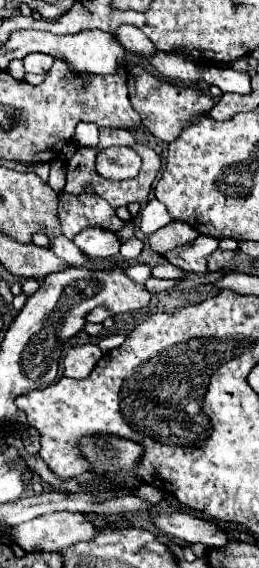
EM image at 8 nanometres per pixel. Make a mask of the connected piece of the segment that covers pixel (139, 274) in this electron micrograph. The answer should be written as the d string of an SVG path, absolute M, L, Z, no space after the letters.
M137 263L133 266L128 266L125 272L137 283L145 283L145 281L151 277L151 265L147 265L147 263Z

